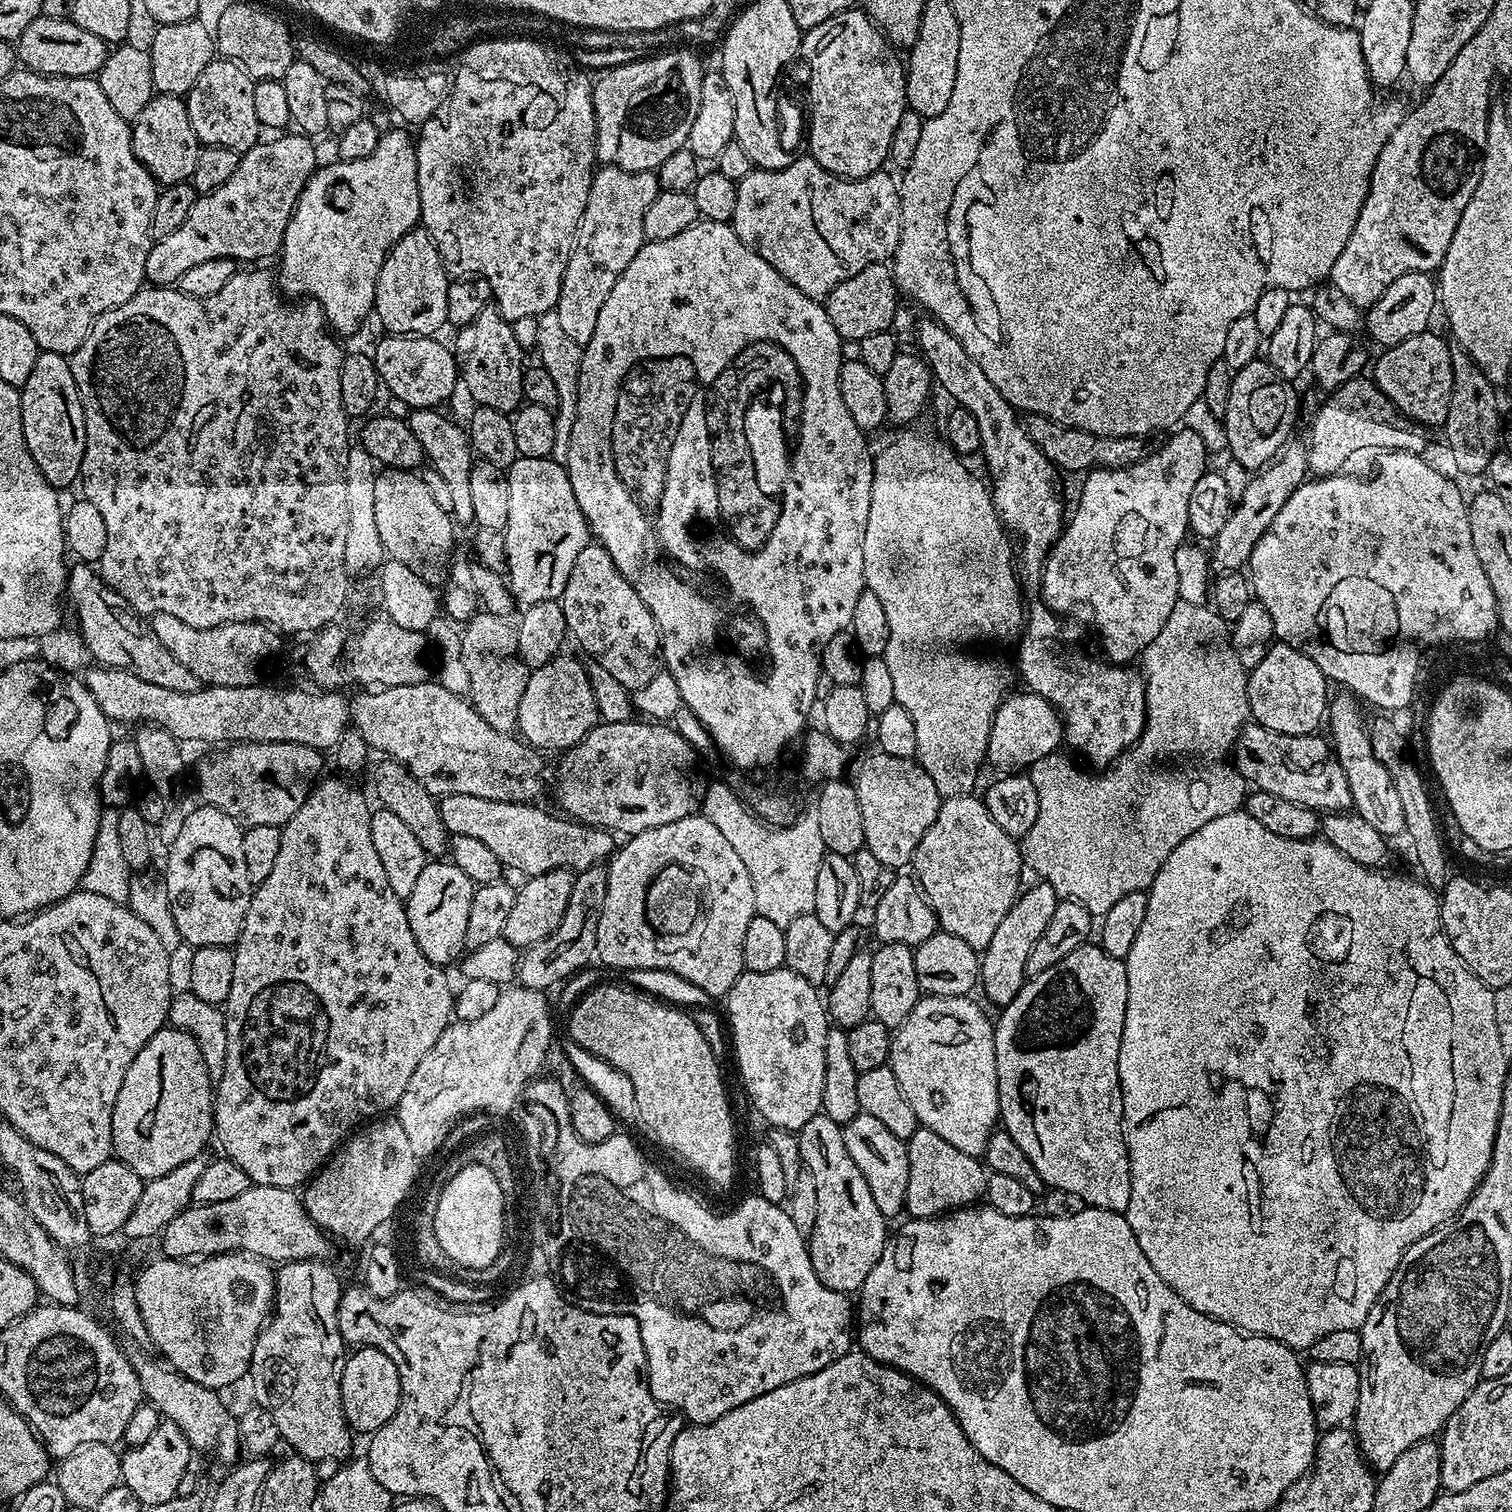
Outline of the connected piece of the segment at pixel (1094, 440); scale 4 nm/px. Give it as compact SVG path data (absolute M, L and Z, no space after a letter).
M1032 414L1029 417L1026 420L1028 433L1035 439L1037 446L1048 455L1049 460L1063 471L1065 468L1068 472L1084 474L1101 466L1125 468L1127 464L1142 460L1146 455L1146 440L1142 436L1097 434L1087 432L1084 428L1060 424L1048 416Z

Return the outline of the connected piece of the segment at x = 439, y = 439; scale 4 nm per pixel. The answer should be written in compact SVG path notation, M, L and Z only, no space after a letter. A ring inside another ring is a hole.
M413 408L409 411L406 423L408 428L418 440L418 446L422 446L425 461L430 465L431 471L444 479L446 486L450 489L450 509L455 523L469 524L473 523L473 507L470 506L470 470L474 463L474 453L471 444L468 443L468 437L465 429L460 428L452 420L447 420L443 416L443 411L432 408Z

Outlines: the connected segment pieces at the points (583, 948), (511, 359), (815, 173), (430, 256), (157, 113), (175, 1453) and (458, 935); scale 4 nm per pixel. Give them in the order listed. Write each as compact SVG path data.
M607 867L587 868L573 875L570 902L566 902L566 912L562 914L560 925L549 936L542 938L542 942L523 949L518 965L518 980L523 987L549 990L562 983L567 976L574 975L587 964L588 959L596 956L596 937L586 928L586 923L587 920L600 919L607 889Z
M486 306L470 326L455 333L454 355L457 369L462 373L462 384L468 387L477 405L511 413L521 407L524 391L522 378L526 361L520 340L509 321L500 317L495 307Z
M805 158L805 160L793 159L785 168L775 170L754 170L744 180L739 181L736 187L736 209L731 218L732 228L744 239L749 248L755 248L757 254L770 266L774 266L788 281L802 294L806 294L811 300L823 301L838 286L838 282L846 282L846 278L854 278L858 270L866 270L866 266L888 262L895 257L896 248L900 245L900 235L902 234L902 202L900 201L901 185L888 170L871 172L868 176L858 176L855 178L845 178L837 176L835 172L828 172L816 160Z
M417 226L407 232L398 243L388 252L388 257L382 262L382 270L378 274L376 283L376 303L374 316L385 324L389 333L398 336L432 336L440 327L448 324L446 318L446 294L450 283L447 276L446 265L440 258L440 251L436 243L431 240L423 227Z
M153 95L152 101L144 107L130 124L132 153L153 179L161 185L182 184L191 181L194 172L194 158L198 158L201 143L197 140L188 118L188 105L181 97Z
M162 1422L154 1434L150 1434L147 1442L142 1446L128 1448L120 1458L120 1478L123 1484L138 1498L141 1505L161 1504L174 1499L178 1490L178 1481L182 1474L190 1471L188 1464L194 1457L193 1449L189 1448L188 1441L178 1430L178 1426Z
M451 862L425 863L414 890L406 898L408 926L418 944L418 950L430 963L448 966L448 963L459 961L465 951L466 921L470 915L470 898L474 891L472 881L458 870Z

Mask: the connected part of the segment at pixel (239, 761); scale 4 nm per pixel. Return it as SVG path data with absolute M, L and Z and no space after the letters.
M240 742L229 748L225 756L201 766L200 792L205 805L222 810L244 828L283 826L308 796L308 780L321 775L321 753L310 746Z

